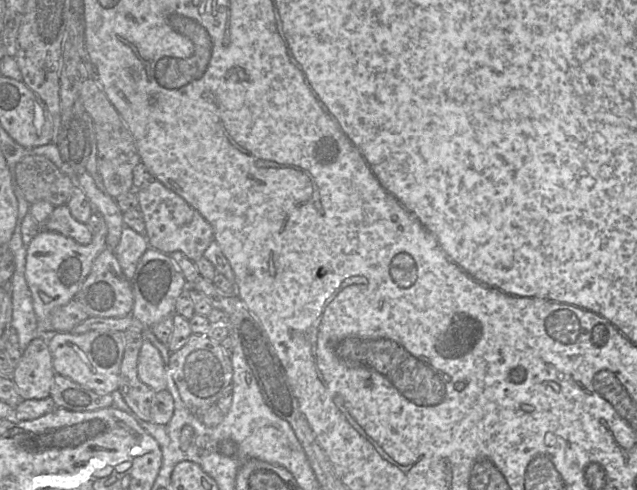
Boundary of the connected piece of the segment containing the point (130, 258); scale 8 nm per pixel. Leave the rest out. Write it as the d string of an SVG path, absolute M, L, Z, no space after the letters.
M124 227L118 245L111 251L115 254L122 272L129 282L133 279L143 254L150 249L145 236Z

